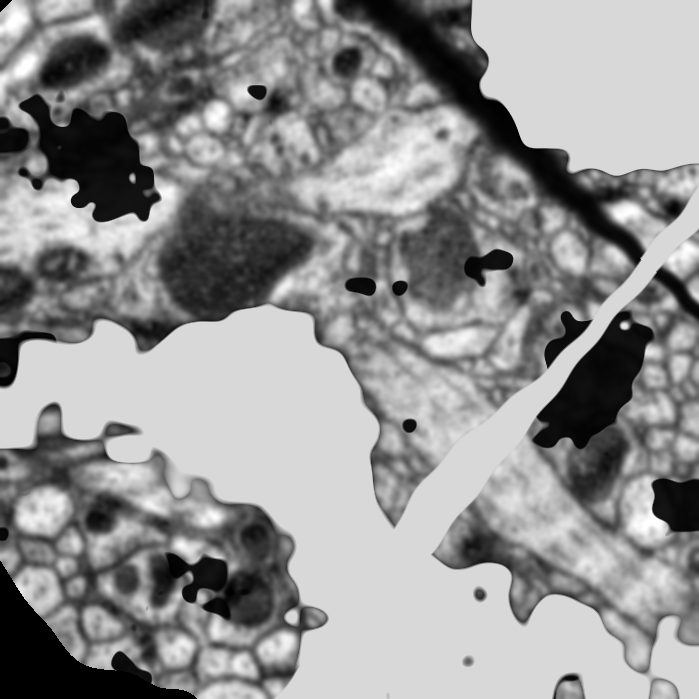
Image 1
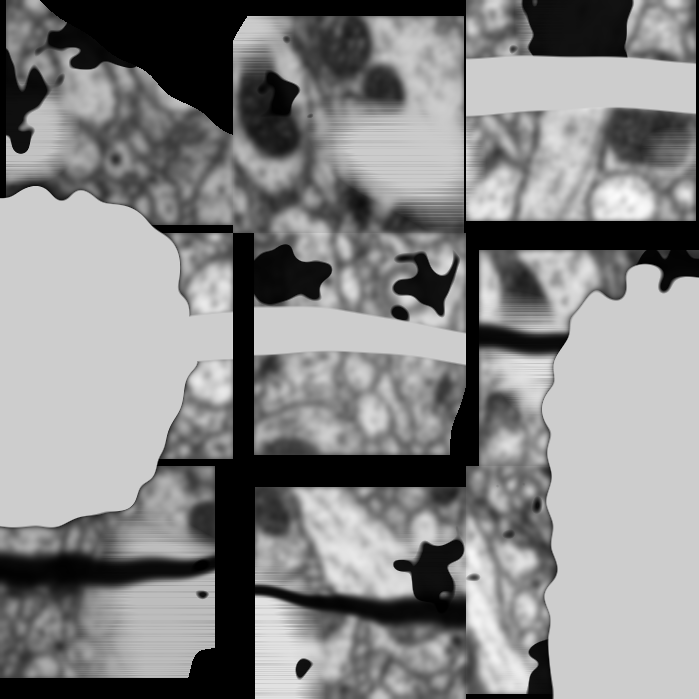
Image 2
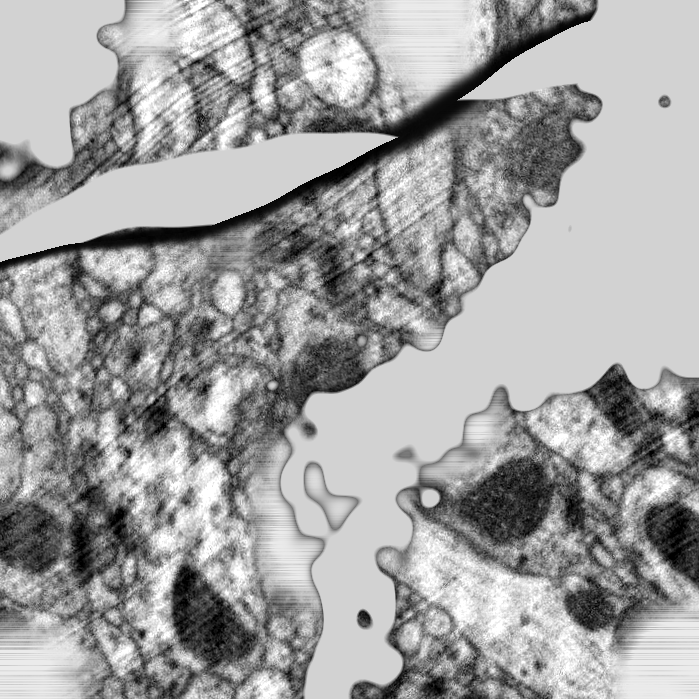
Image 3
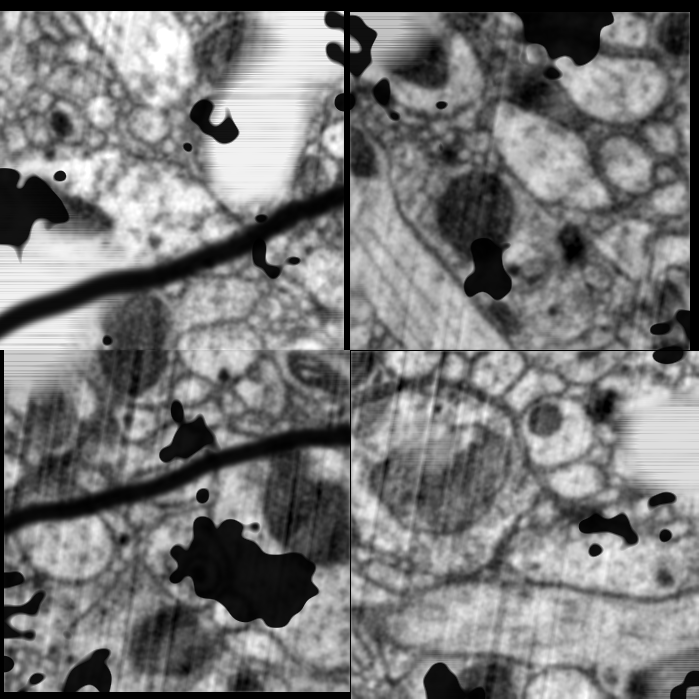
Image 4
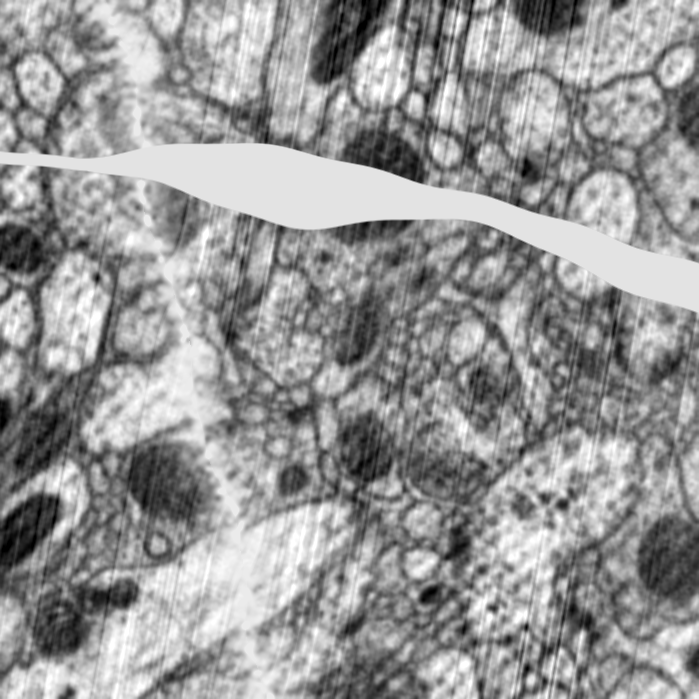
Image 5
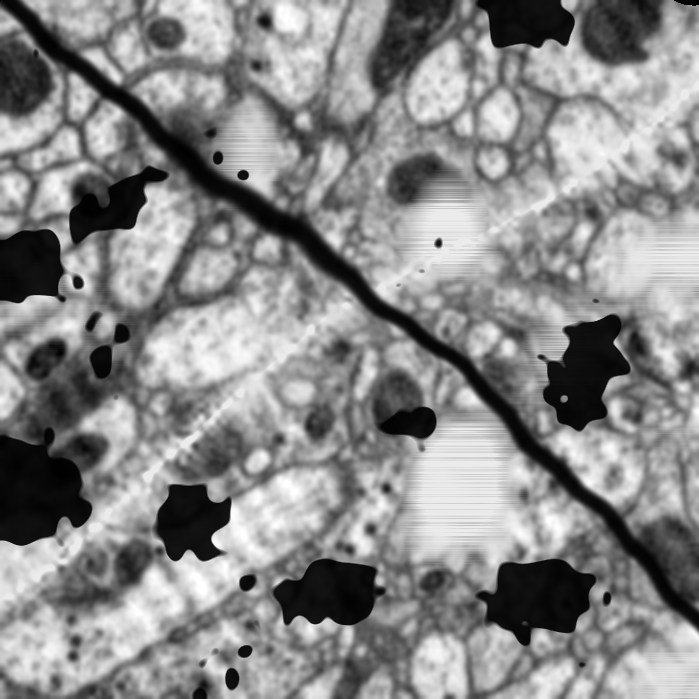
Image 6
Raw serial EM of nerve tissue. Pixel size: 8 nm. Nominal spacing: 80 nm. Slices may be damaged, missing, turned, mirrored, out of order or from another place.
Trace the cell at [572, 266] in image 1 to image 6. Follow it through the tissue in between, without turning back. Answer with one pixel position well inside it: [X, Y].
[479, 338]

